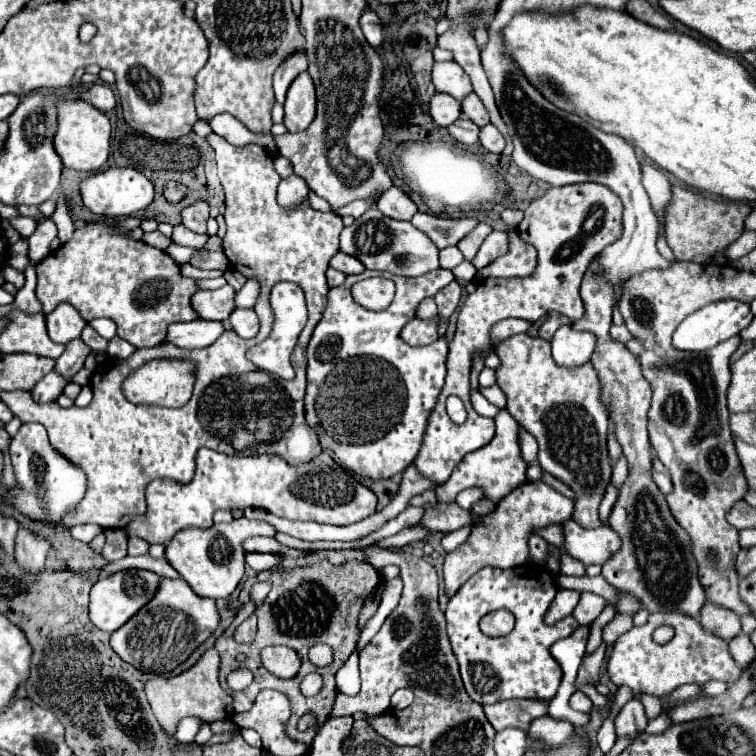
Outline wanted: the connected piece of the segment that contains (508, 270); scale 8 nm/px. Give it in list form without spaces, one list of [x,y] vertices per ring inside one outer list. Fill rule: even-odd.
[[[508,231],[510,249],[506,255],[480,269],[480,277],[528,277],[536,269],[536,249],[524,243],[516,231]]]

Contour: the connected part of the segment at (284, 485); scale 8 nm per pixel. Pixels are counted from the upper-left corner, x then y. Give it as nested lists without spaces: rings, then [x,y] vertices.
[[[200,449],[192,483],[180,485],[170,479],[156,479],[146,487],[146,503],[146,513],[128,523],[126,535],[140,535],[148,543],[168,543],[180,529],[210,527],[216,509],[256,507],[286,519],[344,526],[374,515],[378,499],[370,487],[358,483],[328,455],[302,465],[288,465],[280,455],[240,457]]]

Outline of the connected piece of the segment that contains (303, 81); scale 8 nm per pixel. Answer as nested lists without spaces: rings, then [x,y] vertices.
[[[308,71],[300,73],[288,89],[284,103],[284,125],[290,133],[304,131],[316,117],[316,91]]]

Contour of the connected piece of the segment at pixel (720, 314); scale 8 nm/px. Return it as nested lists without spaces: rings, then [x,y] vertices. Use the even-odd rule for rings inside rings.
[[[722,299],[722,301],[714,301],[704,305],[702,309],[698,309],[696,313],[692,313],[690,317],[686,317],[678,329],[674,331],[674,339],[672,345],[680,351],[706,351],[710,347],[716,347],[716,343],[730,339],[734,335],[738,335],[744,327],[748,327],[752,321],[752,313],[750,313],[750,305],[738,299]]]

